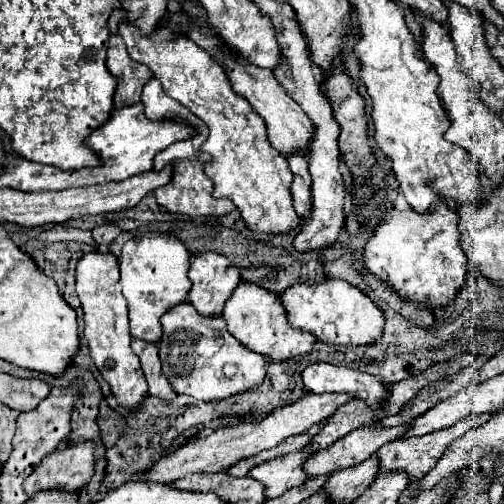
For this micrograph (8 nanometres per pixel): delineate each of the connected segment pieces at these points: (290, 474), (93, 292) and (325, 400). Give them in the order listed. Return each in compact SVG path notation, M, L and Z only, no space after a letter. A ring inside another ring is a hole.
M301 449L295 453L275 457L259 467L253 467L249 471L249 477L261 481L267 487L267 497L279 497L287 489L299 487L307 481L307 475L303 473L303 465L311 455L313 453L309 449Z
M89 251L77 261L77 295L83 307L85 321L85 339L91 351L91 357L101 371L103 379L111 385L113 395L119 399L123 407L139 407L143 397L147 395L147 381L139 365L139 357L131 349L129 335L129 319L127 319L127 303L121 295L119 287L119 261L113 253Z
M305 391L303 397L297 403L291 403L291 405L285 405L285 407L275 407L271 413L267 413L261 419L251 417L251 419L241 419L235 425L219 427L209 437L191 441L191 443L175 449L173 453L163 455L153 467L149 467L147 481L173 483L175 479L181 479L189 473L227 471L231 465L235 465L241 459L247 459L251 455L257 455L257 453L265 451L265 449L271 449L271 447L275 447L277 443L281 443L283 439L287 439L291 435L305 433L311 425L317 425L317 423L329 419L341 405L349 403L351 399L355 399L355 397L345 395L345 393L321 393L321 395L317 395L317 393Z

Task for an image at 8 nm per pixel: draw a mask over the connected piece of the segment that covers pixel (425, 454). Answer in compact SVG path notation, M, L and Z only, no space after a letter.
M483 413L483 415L471 415L471 417L465 417L461 419L459 423L455 423L453 427L447 427L447 429L441 429L441 431L433 431L429 435L423 435L423 437L409 437L409 439L395 439L387 445L383 445L377 455L379 455L379 461L381 461L381 473L383 471L391 471L391 469L401 469L401 471L407 471L411 475L411 479L419 479L423 477L425 473L429 473L429 469L435 467L435 463L439 461L439 457L443 455L443 451L459 437L463 437L469 429L475 429L475 427L481 427L485 425L495 413Z

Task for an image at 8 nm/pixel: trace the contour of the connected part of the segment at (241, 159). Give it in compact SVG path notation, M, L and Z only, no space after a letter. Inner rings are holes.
M129 21L119 23L119 35L123 37L123 41L129 49L131 59L147 65L153 71L153 75L161 81L165 93L169 97L173 97L175 101L179 101L181 105L185 105L191 113L195 113L199 119L203 119L203 123L209 127L209 135L207 135L207 141L201 145L201 151L211 155L211 161L205 163L205 173L211 177L211 181L215 185L213 195L217 199L229 197L239 207L241 217L245 219L247 227L251 227L255 231L285 233L291 227L297 227L299 215L293 209L291 191L289 191L289 185L291 185L289 163L283 157L283 153L273 149L273 145L269 143L263 119L251 109L251 105L245 97L241 97L239 93L233 91L223 67L205 49L201 49L189 35L177 35L175 39L157 43L151 35L143 35L139 31L139 27Z

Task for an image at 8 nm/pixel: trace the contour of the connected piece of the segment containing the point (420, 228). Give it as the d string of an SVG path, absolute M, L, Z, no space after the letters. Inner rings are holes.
M437 199L425 213L387 209L375 225L363 247L363 259L369 273L397 291L403 299L423 303L427 309L447 305L465 279L467 255L461 247L457 213Z

